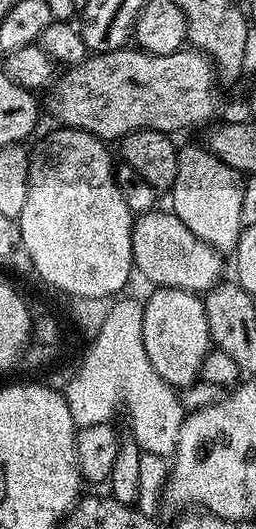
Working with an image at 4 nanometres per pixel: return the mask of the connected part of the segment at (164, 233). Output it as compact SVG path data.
M160 210L147 211L144 215L137 215L132 220L132 266L138 275L149 279L153 288L173 287L183 291L203 293L216 286L222 279L220 275L221 252L213 250L210 245L194 237L194 233L190 233L190 229L186 229L186 225L182 225L182 221L178 221L178 217L173 215L171 210Z

